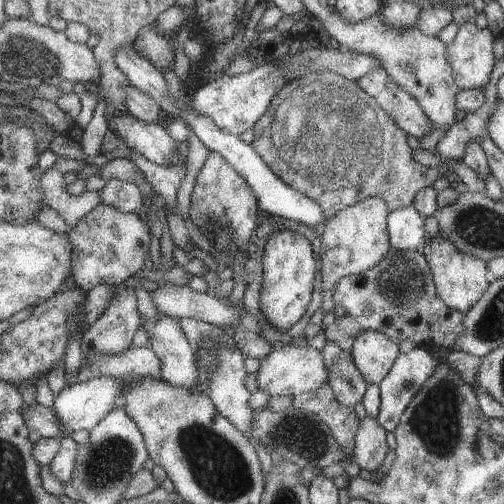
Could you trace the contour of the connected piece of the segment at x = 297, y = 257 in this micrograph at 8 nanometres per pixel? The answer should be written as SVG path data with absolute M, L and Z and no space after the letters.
M276 230L270 233L264 245L263 282L260 291L260 308L264 311L263 319L274 328L288 330L304 316L306 307L312 298L316 258L310 240L304 235L290 230Z

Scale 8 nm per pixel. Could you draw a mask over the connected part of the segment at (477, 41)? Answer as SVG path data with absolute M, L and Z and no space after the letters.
M465 23L460 26L452 44L447 45L448 61L455 70L456 82L461 89L483 88L490 80L494 61L496 60L493 43L495 36L490 29L477 28L475 23Z

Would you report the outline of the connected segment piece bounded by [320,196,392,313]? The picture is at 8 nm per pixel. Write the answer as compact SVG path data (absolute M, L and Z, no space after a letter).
M372 196L343 208L336 216L326 220L320 229L322 302L324 313L335 311L334 286L346 275L358 275L375 267L391 251L390 233L387 230L387 216L390 208L380 196Z

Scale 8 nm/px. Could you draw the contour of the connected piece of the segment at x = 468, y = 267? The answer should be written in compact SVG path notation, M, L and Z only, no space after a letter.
M441 233L432 239L424 239L419 249L427 257L428 264L431 265L431 272L435 276L439 296L452 309L456 309L463 314L470 311L489 287L488 280L486 280L486 264L484 264L484 260L472 256L472 254L460 252L456 248L455 242L448 236L442 236Z

